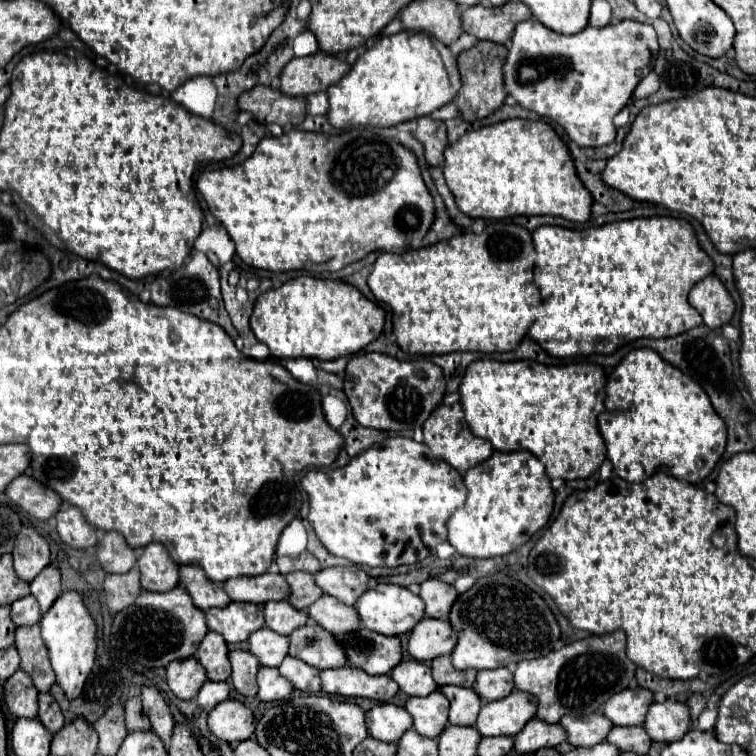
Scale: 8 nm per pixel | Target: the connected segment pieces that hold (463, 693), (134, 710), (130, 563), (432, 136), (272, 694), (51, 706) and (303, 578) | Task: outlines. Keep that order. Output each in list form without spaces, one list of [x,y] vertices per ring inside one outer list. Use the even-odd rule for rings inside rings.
[[[444,686],[440,688],[450,700],[450,724],[458,726],[474,726],[476,716],[480,714],[482,700],[476,696],[474,688],[456,688]]]
[[[130,698],[130,700],[126,700],[124,708],[126,708],[126,726],[128,726],[128,732],[148,730],[148,728],[150,728],[150,720],[148,720],[148,718],[144,716],[144,712],[142,712],[142,702],[140,702],[140,698]]]
[[[106,532],[98,542],[98,562],[110,574],[122,574],[136,566],[138,554],[118,532]]]
[[[424,116],[418,120],[416,136],[424,142],[426,160],[430,166],[440,166],[444,162],[444,148],[448,146],[446,126],[442,120],[434,120],[430,116]]]
[[[260,668],[258,670],[258,698],[262,702],[272,702],[272,700],[284,700],[288,698],[294,688],[290,680],[284,680],[276,668]]]
[[[40,692],[38,696],[40,700],[40,710],[38,710],[38,718],[42,720],[42,724],[54,734],[64,726],[64,716],[60,706],[56,704],[56,700],[52,698],[50,692]]]
[[[292,572],[288,574],[288,584],[290,584],[290,604],[298,610],[306,610],[314,600],[318,600],[324,592],[316,586],[314,576],[308,572]]]

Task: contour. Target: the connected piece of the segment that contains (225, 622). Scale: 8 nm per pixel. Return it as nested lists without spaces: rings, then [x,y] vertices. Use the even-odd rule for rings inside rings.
[[[230,602],[226,608],[210,608],[206,612],[208,628],[220,632],[228,644],[244,642],[264,626],[264,612],[256,604]]]

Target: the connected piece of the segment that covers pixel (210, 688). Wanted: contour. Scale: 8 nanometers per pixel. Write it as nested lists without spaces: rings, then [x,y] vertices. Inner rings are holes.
[[[206,682],[198,696],[196,696],[196,702],[200,704],[200,708],[204,710],[214,710],[214,706],[218,706],[220,702],[228,700],[230,698],[230,684],[228,682]]]

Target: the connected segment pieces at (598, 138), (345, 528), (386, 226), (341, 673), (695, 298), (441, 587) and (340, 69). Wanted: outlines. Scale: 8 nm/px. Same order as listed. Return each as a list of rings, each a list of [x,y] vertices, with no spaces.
[[[530,18],[516,26],[510,54],[504,64],[504,84],[508,94],[514,96],[520,106],[564,126],[564,130],[578,146],[604,146],[614,142],[616,126],[612,120],[628,104],[638,82],[652,70],[658,50],[656,30],[650,24],[636,20],[624,20],[604,28],[588,26],[578,34],[566,36],[546,28],[536,18]]]
[[[402,436],[374,444],[360,456],[352,458],[344,468],[332,470],[330,478],[328,472],[310,470],[302,478],[302,486],[310,498],[308,520],[328,552],[354,564],[388,568],[416,564],[418,560],[432,556],[436,546],[448,538],[448,518],[458,506],[464,506],[468,498],[462,476],[446,460],[432,456],[432,450],[426,444],[418,444],[412,438]]]
[[[292,128],[290,132],[274,138],[274,136],[266,136],[260,140],[256,152],[242,164],[238,166],[230,166],[230,168],[220,168],[220,170],[210,170],[200,174],[198,178],[198,190],[204,196],[204,200],[210,206],[210,212],[224,224],[224,228],[228,230],[230,238],[236,244],[236,254],[254,268],[262,268],[262,270],[270,270],[270,272],[288,272],[288,270],[302,270],[306,268],[306,264],[310,262],[310,270],[316,272],[324,272],[324,270],[340,270],[360,258],[364,258],[366,254],[374,252],[374,250],[384,250],[384,252],[406,252],[412,248],[420,246],[420,240],[426,236],[428,228],[434,222],[434,200],[422,180],[420,174],[420,166],[416,160],[416,154],[412,150],[408,150],[406,146],[402,146],[400,142],[396,142],[394,138],[386,138],[386,136],[378,136],[376,132],[372,132],[370,128],[354,128],[342,134],[322,134],[322,132],[304,132],[298,128]]]
[[[342,666],[332,670],[322,670],[322,690],[328,694],[340,694],[350,698],[370,698],[380,702],[390,702],[400,690],[398,684],[388,676],[368,676],[360,668]]]
[[[708,276],[700,280],[692,288],[688,300],[700,312],[704,324],[710,328],[720,328],[728,324],[736,312],[736,304],[732,296],[716,276]]]
[[[442,580],[422,582],[420,598],[426,602],[426,616],[430,618],[448,618],[448,612],[458,596],[458,590],[452,584]]]
[[[316,52],[304,58],[292,58],[280,74],[280,90],[290,96],[310,96],[336,84],[350,64],[340,56]]]

